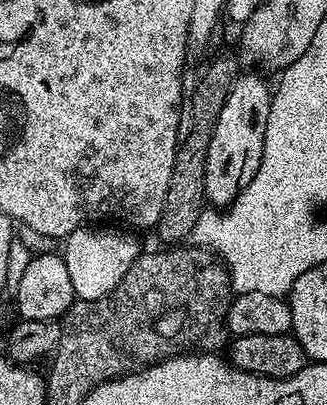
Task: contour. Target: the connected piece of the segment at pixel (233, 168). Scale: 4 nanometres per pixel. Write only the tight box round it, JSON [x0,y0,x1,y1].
[205,72,273,206]

